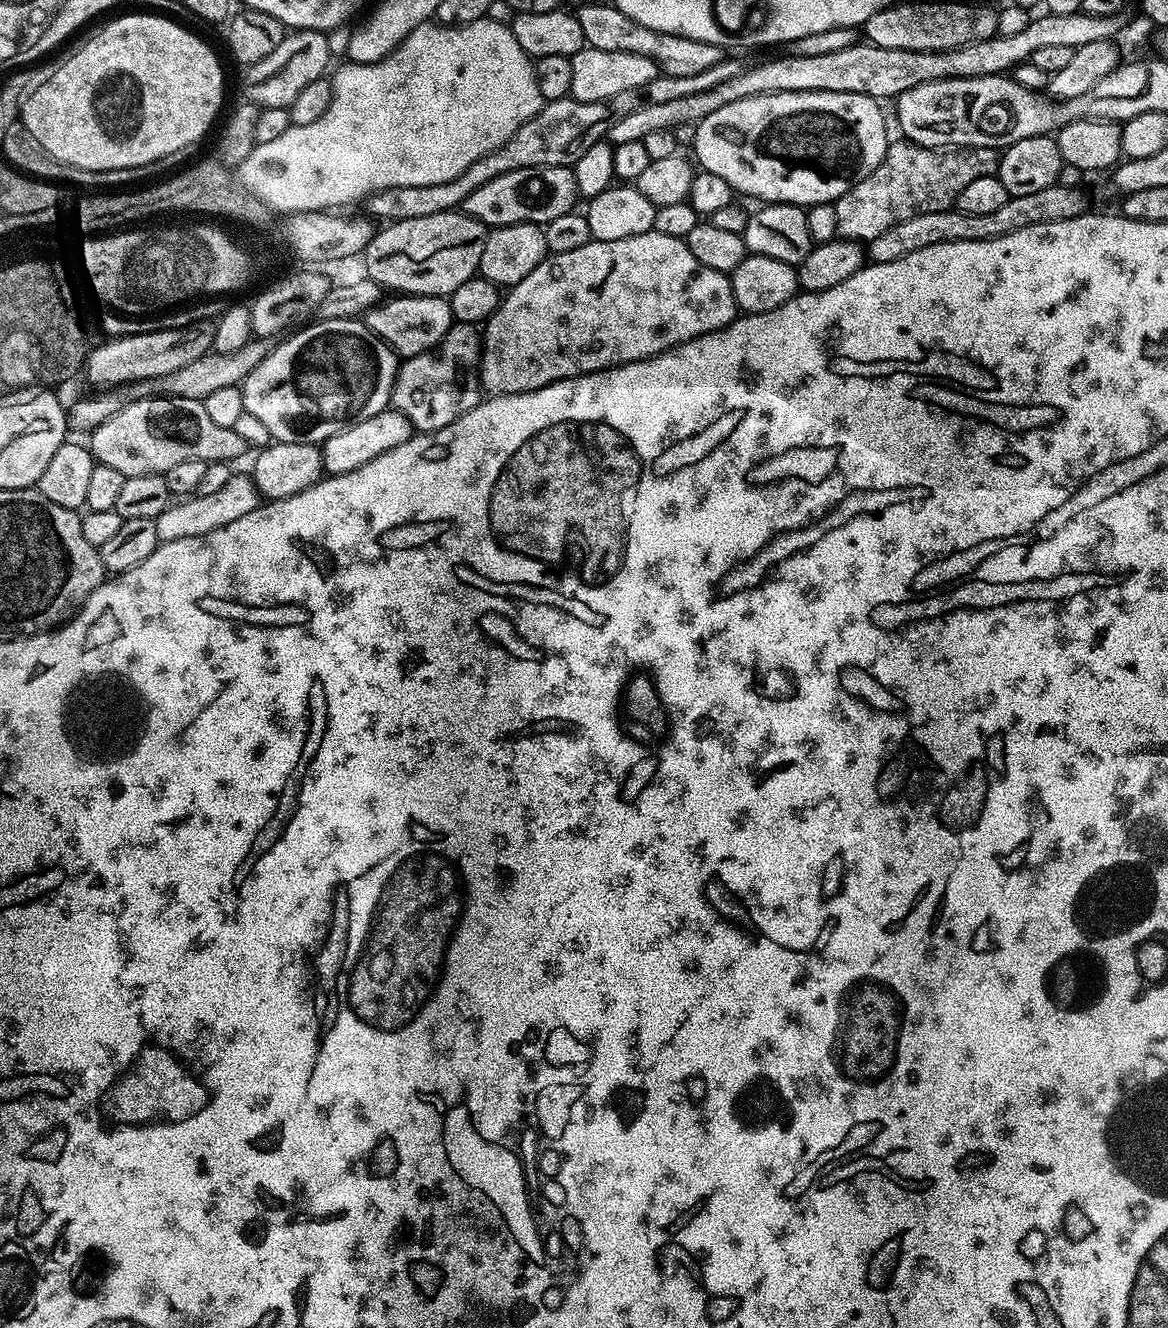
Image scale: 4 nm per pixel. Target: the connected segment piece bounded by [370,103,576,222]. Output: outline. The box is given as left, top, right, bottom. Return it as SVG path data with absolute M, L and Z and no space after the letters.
M545 103L544 107L540 109L542 118L536 122L536 126L532 128L527 128L522 130L522 132L516 132L518 138L514 138L514 142L510 142L510 146L506 146L506 150L502 150L502 154L498 154L496 158L492 158L492 152L490 152L490 158L485 158L482 156L475 160L466 170L462 170L456 178L450 178L450 182L442 182L441 184L435 184L434 186L402 186L401 188L384 188L381 192L373 192L370 196L370 202L372 202L372 212L371 215L375 217L377 221L380 222L395 222L398 220L409 220L410 218L426 218L426 214L438 214L439 212L451 212L453 210L459 209L465 198L470 194L474 194L474 190L478 190L478 186L486 186L486 182L490 182L490 178L498 178L500 176L500 170L505 168L508 172L508 166L512 166L512 172L516 170L516 164L520 164L525 170L539 170L542 168L553 168L559 164L568 166L568 156L554 156L554 154L560 154L562 146L570 142L570 138L576 134L576 132L570 132L570 124L572 122L566 122L564 124L568 126L566 130L560 130L556 132L556 106L549 106Z

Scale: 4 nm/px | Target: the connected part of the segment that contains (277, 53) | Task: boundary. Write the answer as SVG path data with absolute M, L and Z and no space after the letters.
M309 28L292 30L285 35L282 42L271 54L266 54L262 62L254 62L243 69L244 72L244 96L249 104L254 104L260 110L265 108L292 107L294 98L302 94L310 82L321 79L328 68L328 59L332 52L328 49L329 37L322 32L315 32Z

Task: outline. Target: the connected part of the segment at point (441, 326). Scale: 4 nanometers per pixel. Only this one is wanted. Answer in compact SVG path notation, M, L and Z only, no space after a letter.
M400 294L396 298L397 300L392 300L389 304L384 304L385 302L377 303L376 307L369 308L367 312L363 313L362 319L365 326L375 336L384 340L388 347L400 358L417 356L437 347L441 338L449 332L454 323L449 301L442 296L413 296L411 294Z

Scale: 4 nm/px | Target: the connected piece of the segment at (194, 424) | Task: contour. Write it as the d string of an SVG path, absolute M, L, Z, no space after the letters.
M155 395L149 400L127 403L111 419L92 430L90 451L99 463L114 466L114 470L125 477L163 474L170 470L170 466L178 466L178 462L236 460L250 448L249 441L233 428L215 426L201 401Z

